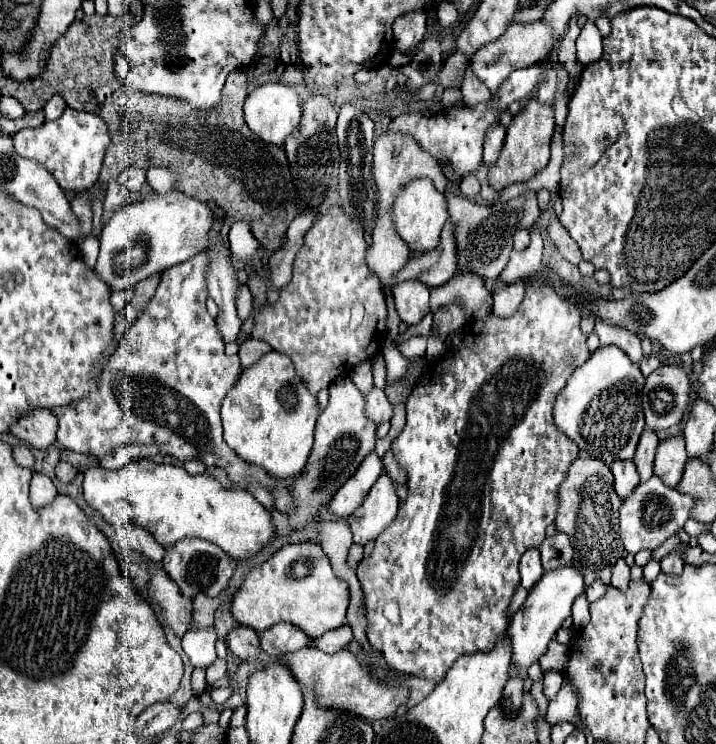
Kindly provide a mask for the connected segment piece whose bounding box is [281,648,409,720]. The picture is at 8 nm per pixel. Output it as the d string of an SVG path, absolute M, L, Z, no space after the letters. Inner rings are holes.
M305 648L287 656L281 656L281 662L289 666L293 678L299 682L303 690L313 690L315 702L327 710L343 710L365 720L379 720L393 716L395 710L407 700L407 688L391 688L387 684L377 682L365 664L359 664L357 656L343 648L335 654L325 654L317 648Z

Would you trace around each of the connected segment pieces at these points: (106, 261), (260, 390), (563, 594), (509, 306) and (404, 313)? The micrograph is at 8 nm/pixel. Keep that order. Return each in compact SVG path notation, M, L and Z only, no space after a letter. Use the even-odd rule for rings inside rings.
M167 192L167 194L151 194L143 202L125 206L123 210L115 212L109 224L103 224L99 236L99 258L95 264L97 276L109 286L111 292L115 290L129 290L141 280L159 274L175 264L207 250L207 232L213 226L213 214L205 202L199 202L183 192ZM143 246L143 262L129 272L117 270L115 260L119 254Z
M275 350L245 368L239 376L239 384L227 392L221 404L225 442L241 460L263 466L277 478L295 478L305 468L313 448L317 416L317 398L295 374L291 358Z
M563 566L543 574L543 578L529 592L525 604L509 620L507 638L511 644L511 664L517 670L527 670L533 662L541 658L541 654L547 652L547 644L555 638L561 622L571 616L571 604L581 592L585 592L585 582L581 572L573 566Z
M515 282L515 284L499 288L493 294L493 314L501 318L511 316L515 308L519 308L523 294L525 294L525 282Z
M409 280L393 288L395 306L403 322L419 324L429 312L429 288L419 280Z

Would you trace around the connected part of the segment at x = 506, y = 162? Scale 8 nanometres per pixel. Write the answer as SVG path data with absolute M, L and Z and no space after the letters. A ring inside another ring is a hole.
M535 98L527 102L527 106L513 118L513 122L507 128L505 146L501 150L501 156L495 166L489 168L489 182L495 190L503 190L509 184L525 182L533 178L537 172L541 172L549 162L549 144L553 136L555 120L553 120L553 106L539 104Z

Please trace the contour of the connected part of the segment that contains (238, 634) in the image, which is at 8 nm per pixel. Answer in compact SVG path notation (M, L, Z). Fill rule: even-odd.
M237 626L227 634L227 644L235 656L241 660L257 660L259 652L259 636L255 630Z

